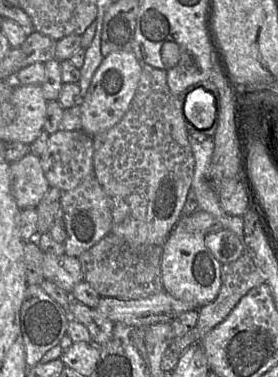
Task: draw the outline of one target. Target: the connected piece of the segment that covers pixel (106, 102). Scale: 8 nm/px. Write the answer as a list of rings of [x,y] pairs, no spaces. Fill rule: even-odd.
[[[114,52],[103,58],[79,106],[83,132],[94,137],[120,122],[134,97],[141,71],[142,64],[133,52]]]

